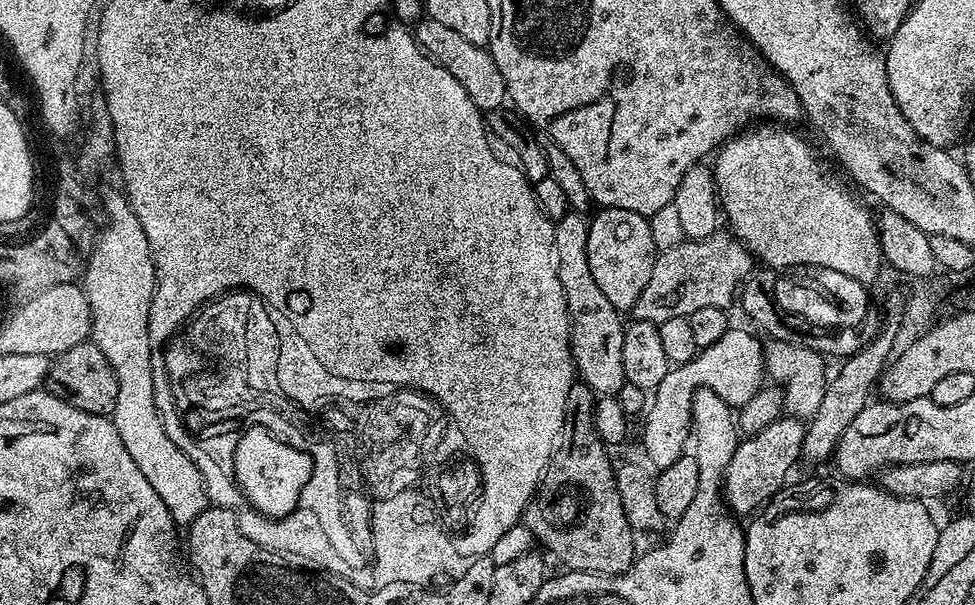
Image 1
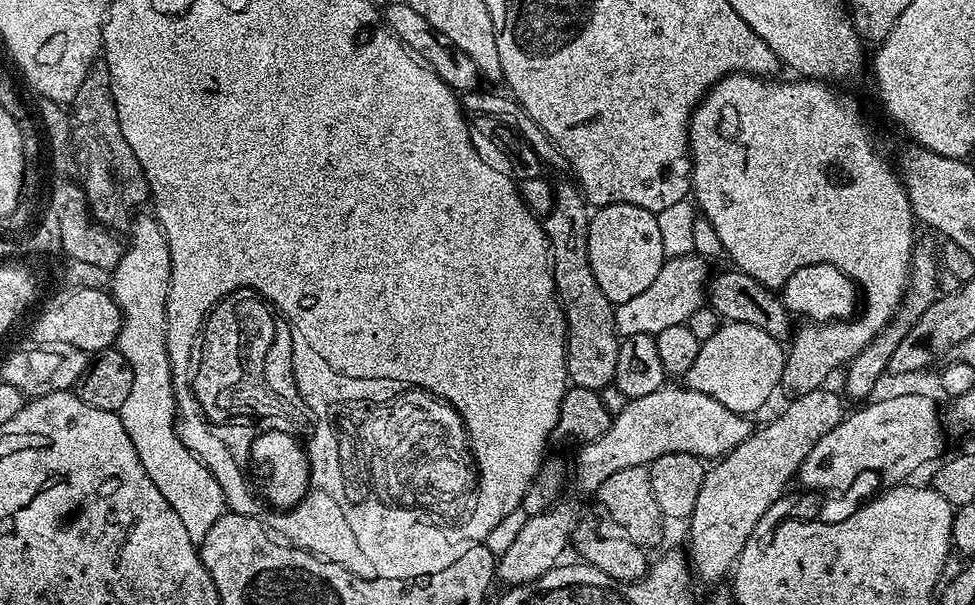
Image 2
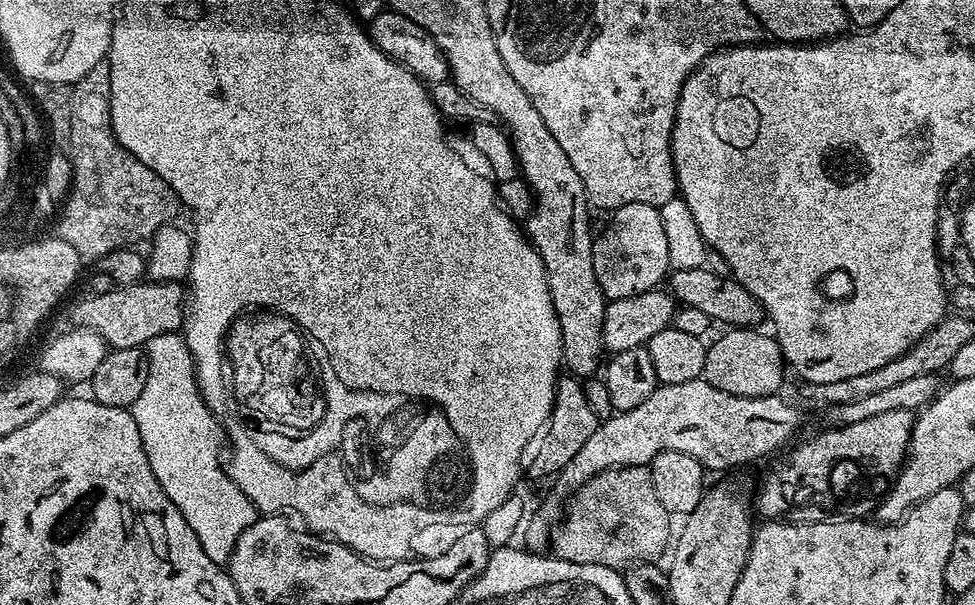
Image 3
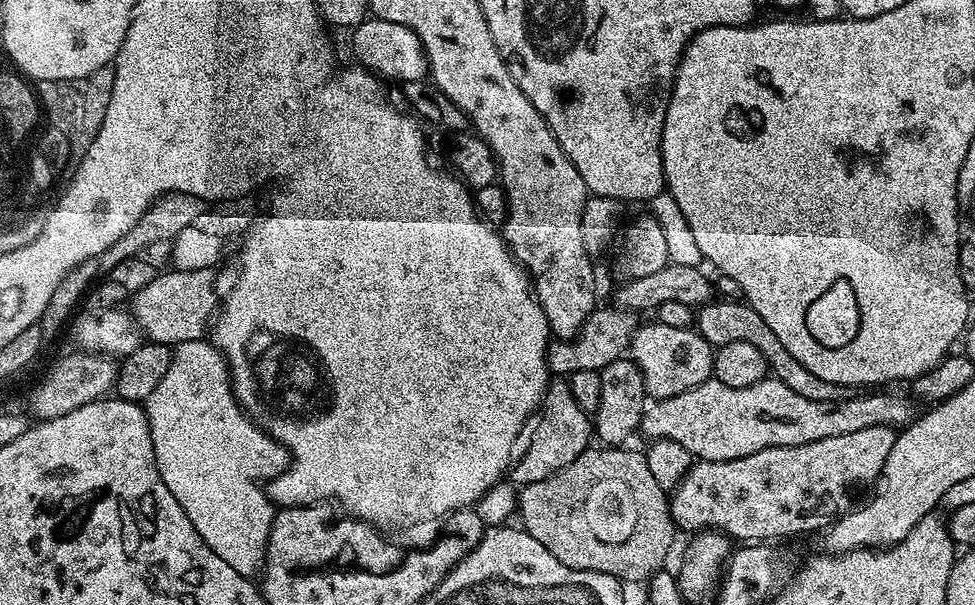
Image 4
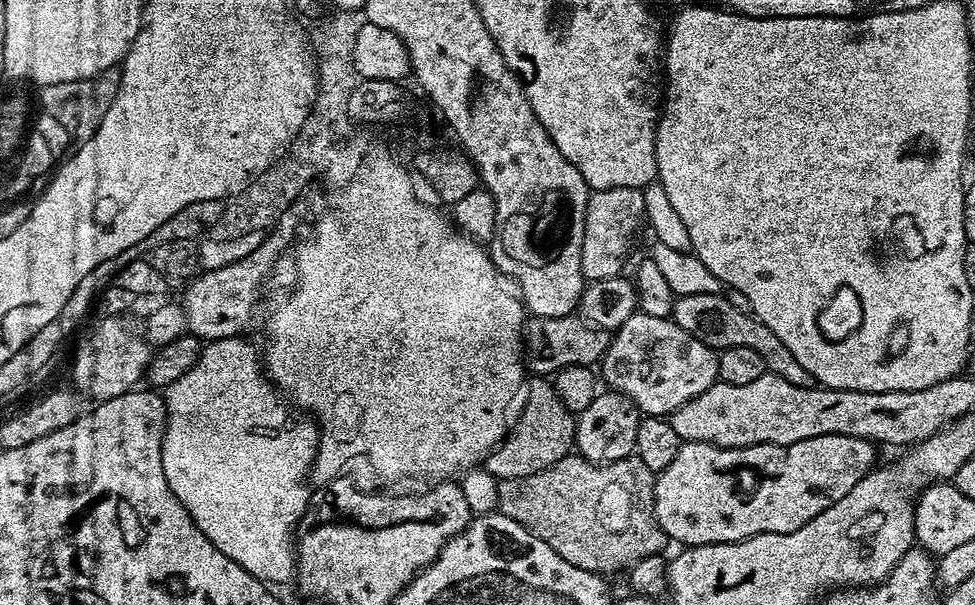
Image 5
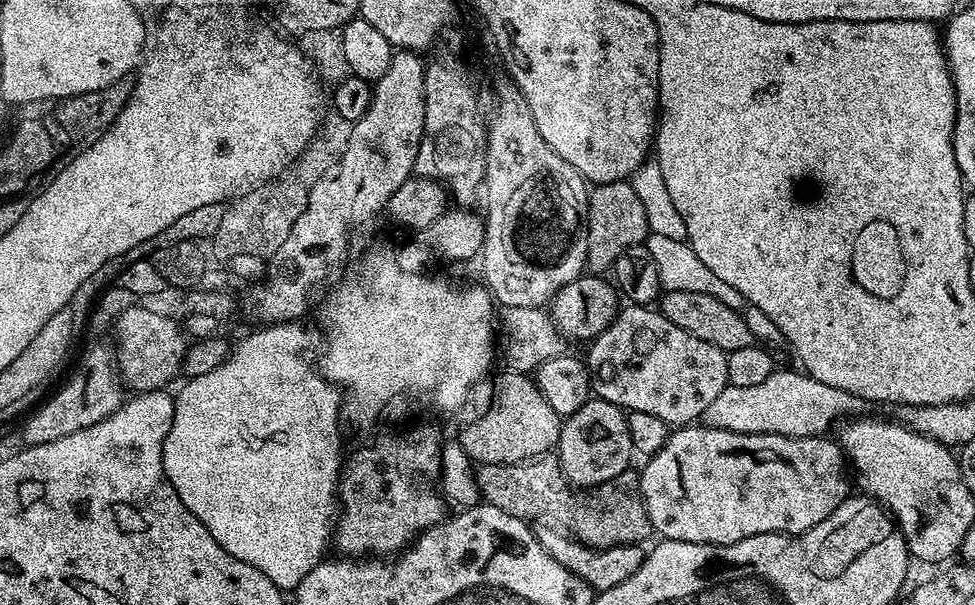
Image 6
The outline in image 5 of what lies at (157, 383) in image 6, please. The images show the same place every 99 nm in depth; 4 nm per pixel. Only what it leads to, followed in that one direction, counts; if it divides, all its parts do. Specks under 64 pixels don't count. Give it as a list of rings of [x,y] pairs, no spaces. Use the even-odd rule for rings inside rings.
[[[107,316],[96,324],[96,329],[76,348],[76,357],[72,360],[72,380],[81,393],[89,392],[93,401],[118,398],[133,391],[136,384],[145,379],[149,364],[154,355],[147,339],[140,336],[127,324],[125,317]]]

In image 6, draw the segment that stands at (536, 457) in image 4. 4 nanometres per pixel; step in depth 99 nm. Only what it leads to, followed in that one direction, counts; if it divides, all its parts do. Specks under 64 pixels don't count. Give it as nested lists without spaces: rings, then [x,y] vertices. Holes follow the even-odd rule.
[[[527,372],[501,373],[492,392],[492,405],[458,433],[460,445],[477,465],[522,463],[553,451],[560,442],[562,417],[542,398],[535,379]]]

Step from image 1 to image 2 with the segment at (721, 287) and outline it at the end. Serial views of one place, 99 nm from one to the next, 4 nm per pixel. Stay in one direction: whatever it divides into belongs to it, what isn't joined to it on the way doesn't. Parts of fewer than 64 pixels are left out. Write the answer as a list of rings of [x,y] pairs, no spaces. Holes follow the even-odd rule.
[[[673,256],[665,259],[662,270],[658,270],[658,278],[642,294],[630,298],[630,302],[615,305],[616,330],[621,337],[630,334],[658,335],[669,326],[687,324],[694,310],[705,307],[706,289],[710,283],[709,261],[702,256]]]

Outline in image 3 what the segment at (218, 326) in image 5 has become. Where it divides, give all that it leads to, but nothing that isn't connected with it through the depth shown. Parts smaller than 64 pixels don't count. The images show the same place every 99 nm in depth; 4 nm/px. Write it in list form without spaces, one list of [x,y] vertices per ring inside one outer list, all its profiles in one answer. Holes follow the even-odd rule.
[[[174,280],[159,282],[139,282],[124,287],[117,286],[109,293],[101,296],[85,295],[85,300],[73,310],[72,316],[81,328],[94,328],[103,336],[109,349],[114,348],[144,348],[154,338],[167,332],[180,332],[184,326],[186,315],[186,288],[183,283]]]

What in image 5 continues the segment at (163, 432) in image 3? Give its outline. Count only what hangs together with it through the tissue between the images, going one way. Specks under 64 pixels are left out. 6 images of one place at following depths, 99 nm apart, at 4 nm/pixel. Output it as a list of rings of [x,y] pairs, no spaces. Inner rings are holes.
[[[237,335],[207,341],[198,362],[166,389],[168,421],[162,442],[162,470],[174,498],[186,506],[198,530],[230,562],[238,562],[246,574],[277,586],[287,580],[289,583],[296,574],[294,537],[310,503],[309,473],[320,449],[320,429],[307,415],[300,414],[297,420],[292,417],[289,401],[273,387],[262,367],[258,348],[244,339]]]

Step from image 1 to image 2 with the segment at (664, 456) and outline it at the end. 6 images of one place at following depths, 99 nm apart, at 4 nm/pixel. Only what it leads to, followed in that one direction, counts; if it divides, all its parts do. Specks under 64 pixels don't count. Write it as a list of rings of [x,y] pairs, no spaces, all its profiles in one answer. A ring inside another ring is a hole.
[[[727,321],[713,337],[701,341],[698,357],[684,382],[688,388],[714,397],[734,413],[752,416],[779,389],[785,358],[783,343],[758,326]]]

